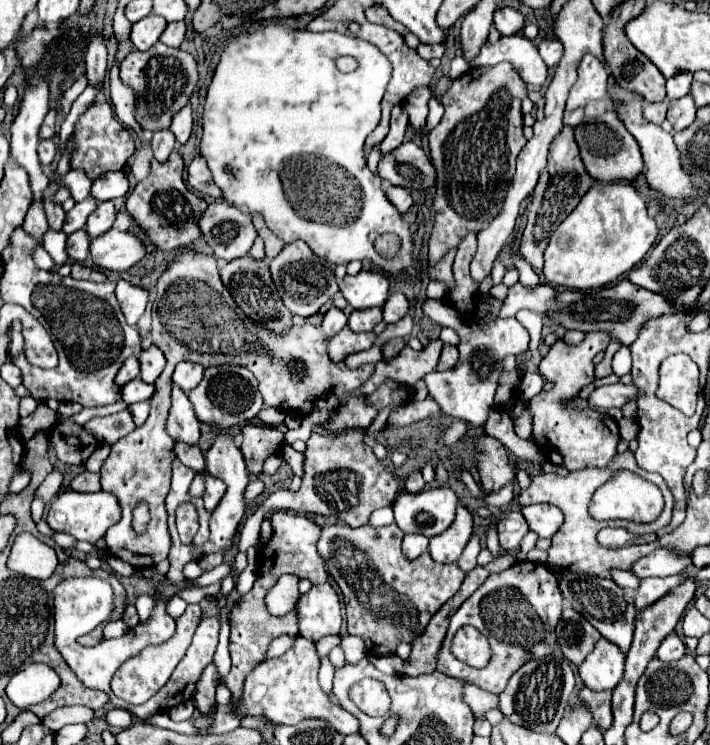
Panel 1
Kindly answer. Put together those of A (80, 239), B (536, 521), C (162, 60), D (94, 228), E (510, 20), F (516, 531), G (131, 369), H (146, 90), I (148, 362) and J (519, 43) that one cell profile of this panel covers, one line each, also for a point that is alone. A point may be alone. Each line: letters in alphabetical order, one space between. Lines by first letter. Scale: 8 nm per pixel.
A
B
C H
D
E
F
G
I
J

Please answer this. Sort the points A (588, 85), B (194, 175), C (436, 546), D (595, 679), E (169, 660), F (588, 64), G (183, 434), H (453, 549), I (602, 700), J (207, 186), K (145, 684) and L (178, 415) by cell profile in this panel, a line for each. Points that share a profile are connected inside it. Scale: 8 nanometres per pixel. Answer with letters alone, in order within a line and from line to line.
A F
B J
C H
D
E K
G L
I

